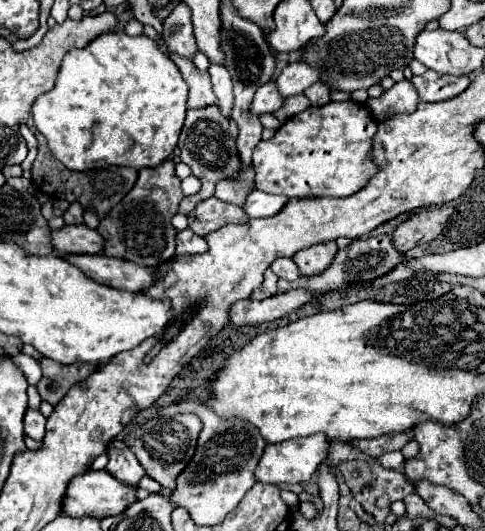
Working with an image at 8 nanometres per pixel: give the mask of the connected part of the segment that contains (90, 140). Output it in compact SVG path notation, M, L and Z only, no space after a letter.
M111 31L65 55L55 87L37 97L31 113L37 131L47 137L53 157L67 169L87 171L93 169L95 161L143 169L157 167L173 153L185 121L185 99L187 87L177 65L159 51L155 41L145 35L129 37L123 31Z

